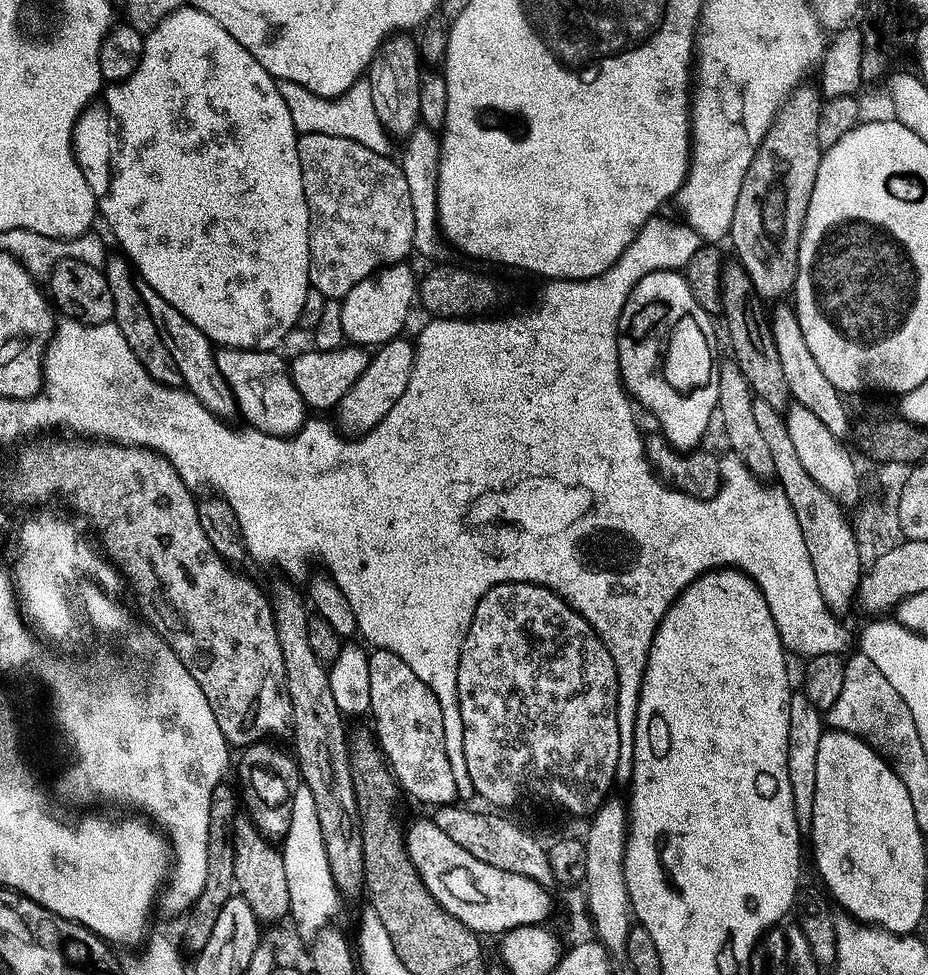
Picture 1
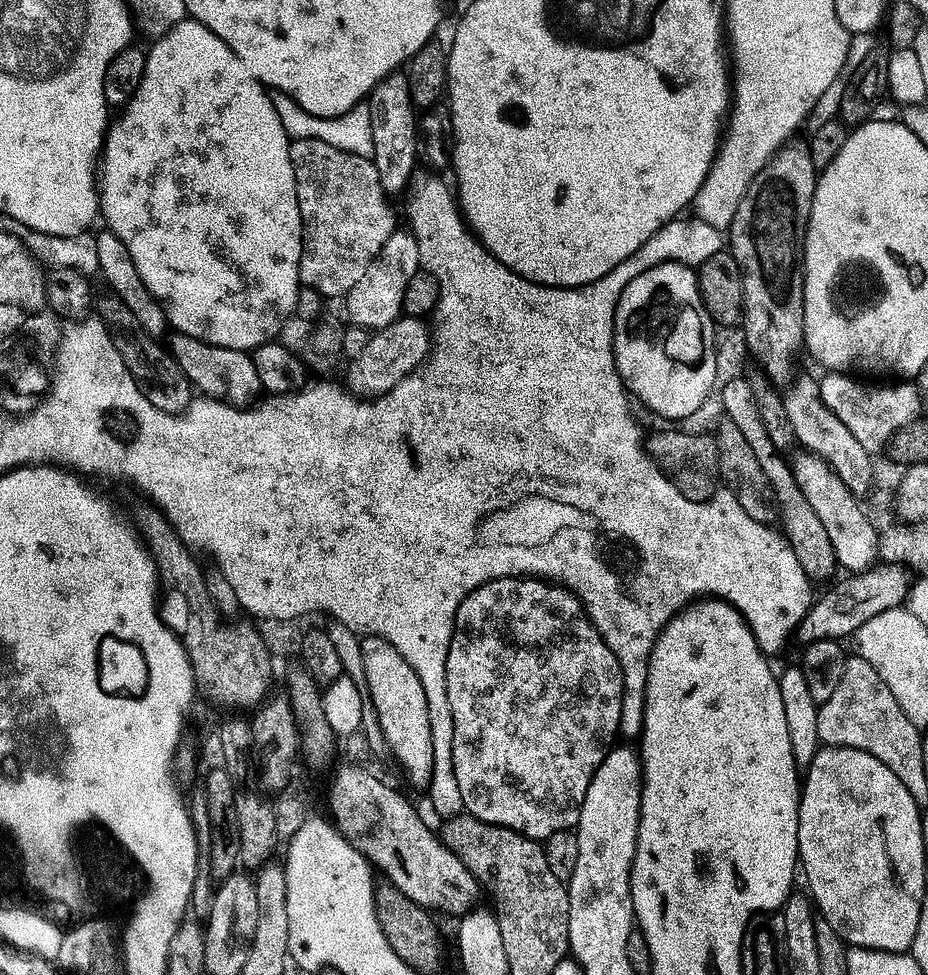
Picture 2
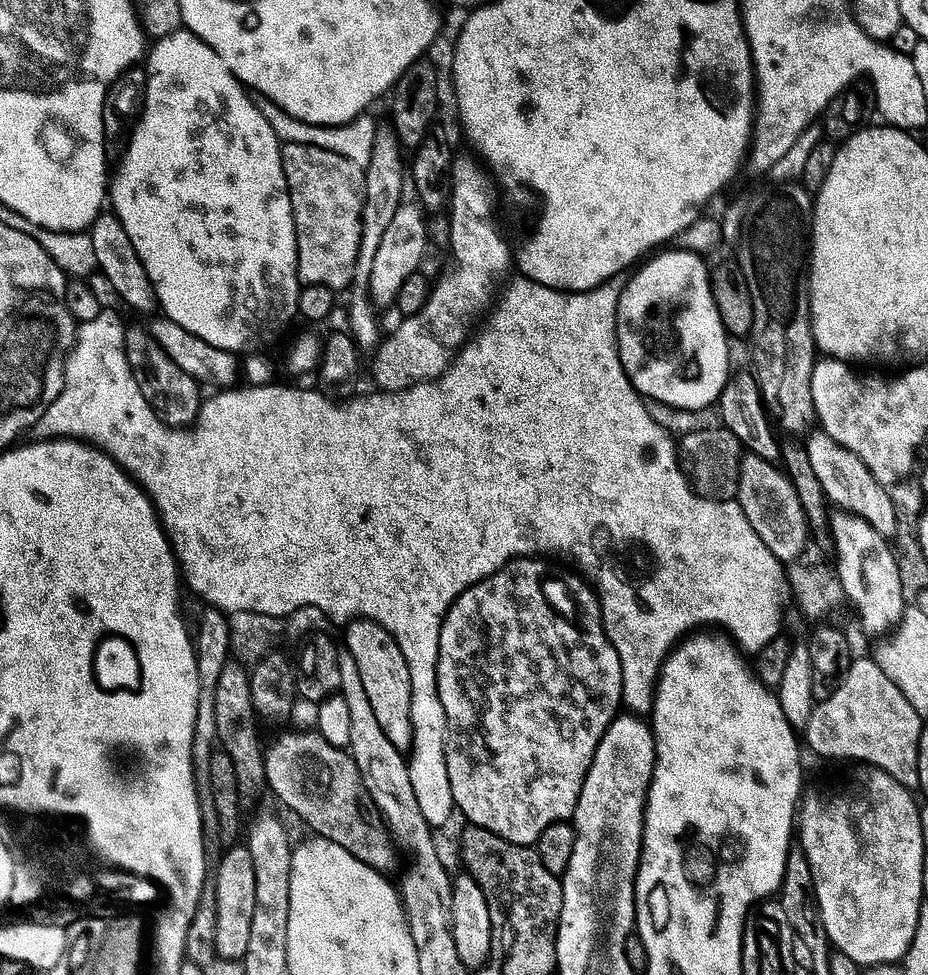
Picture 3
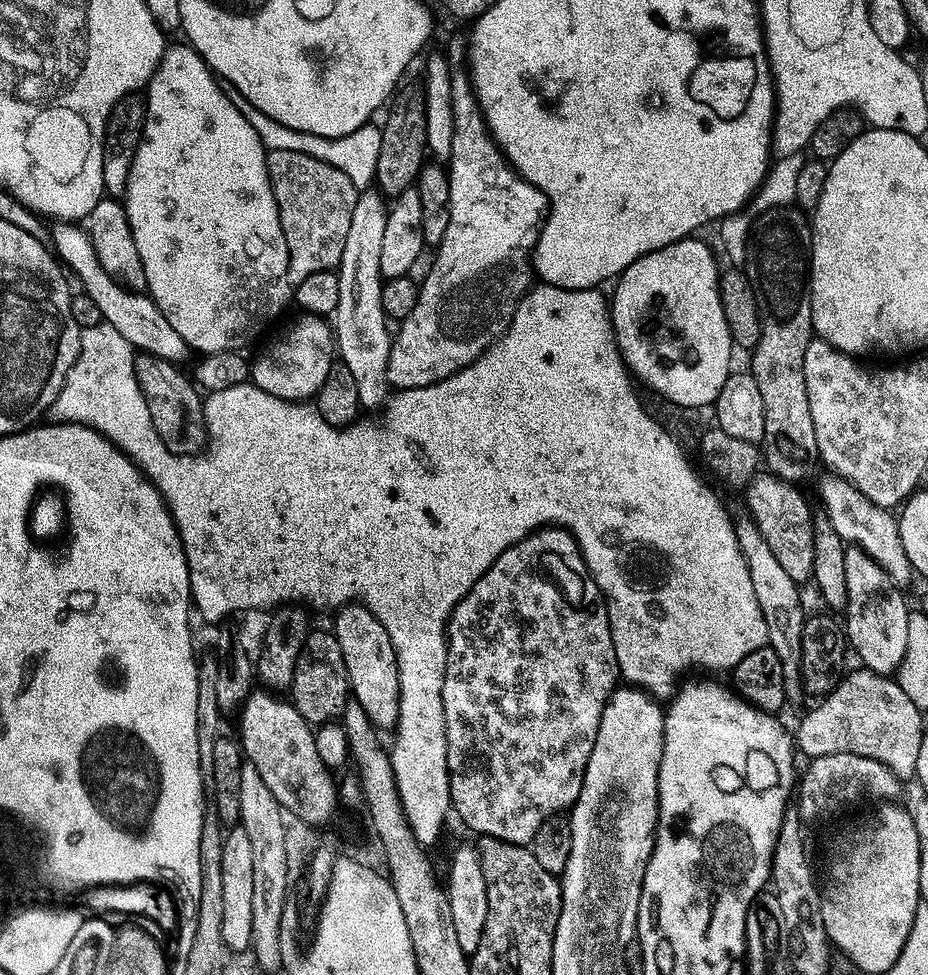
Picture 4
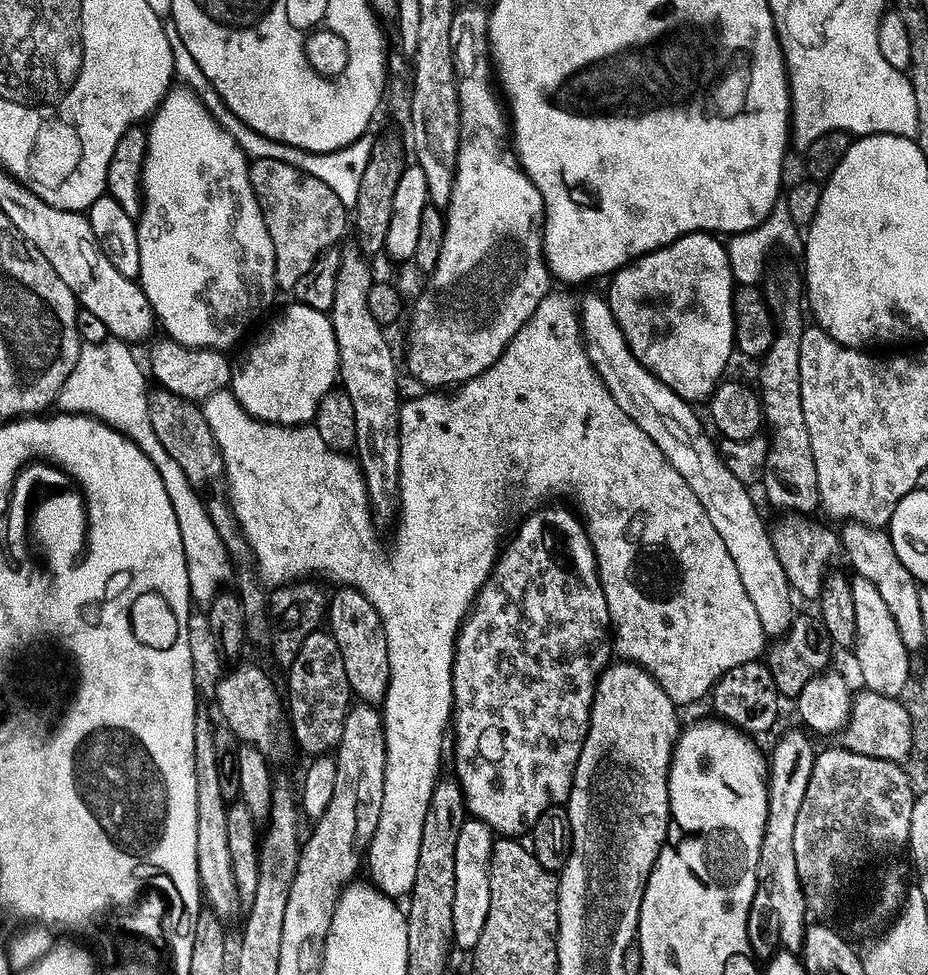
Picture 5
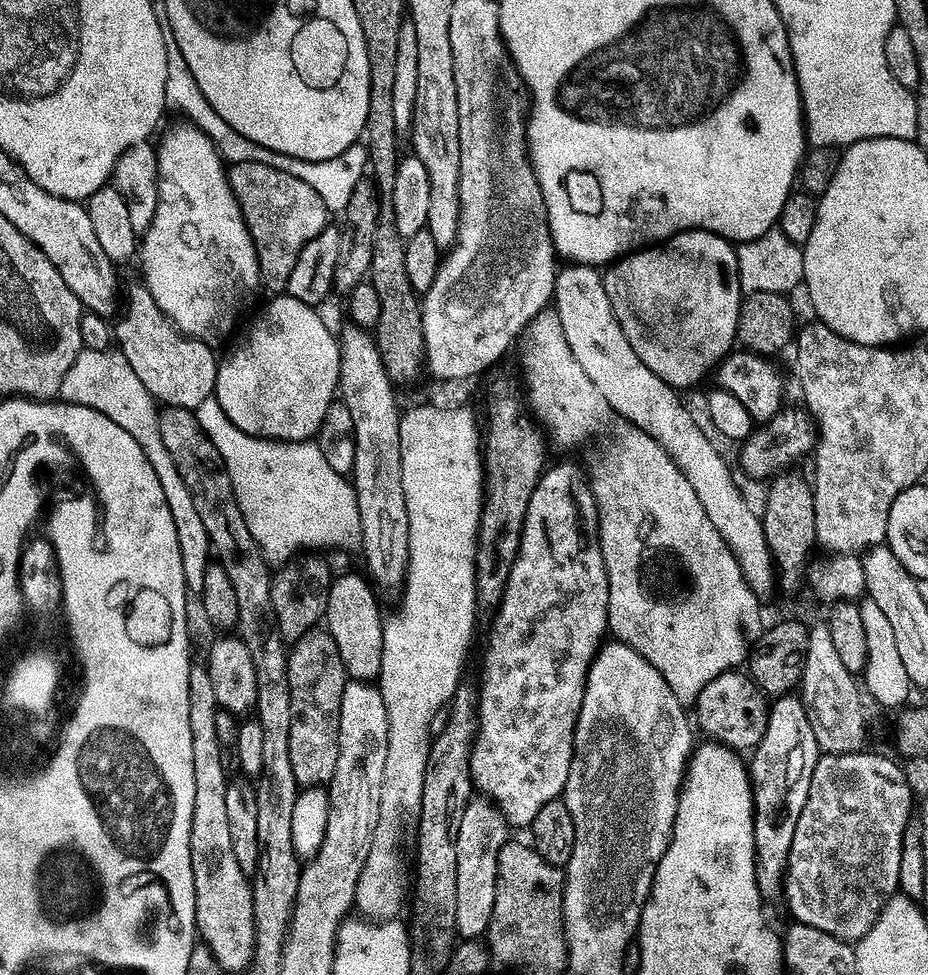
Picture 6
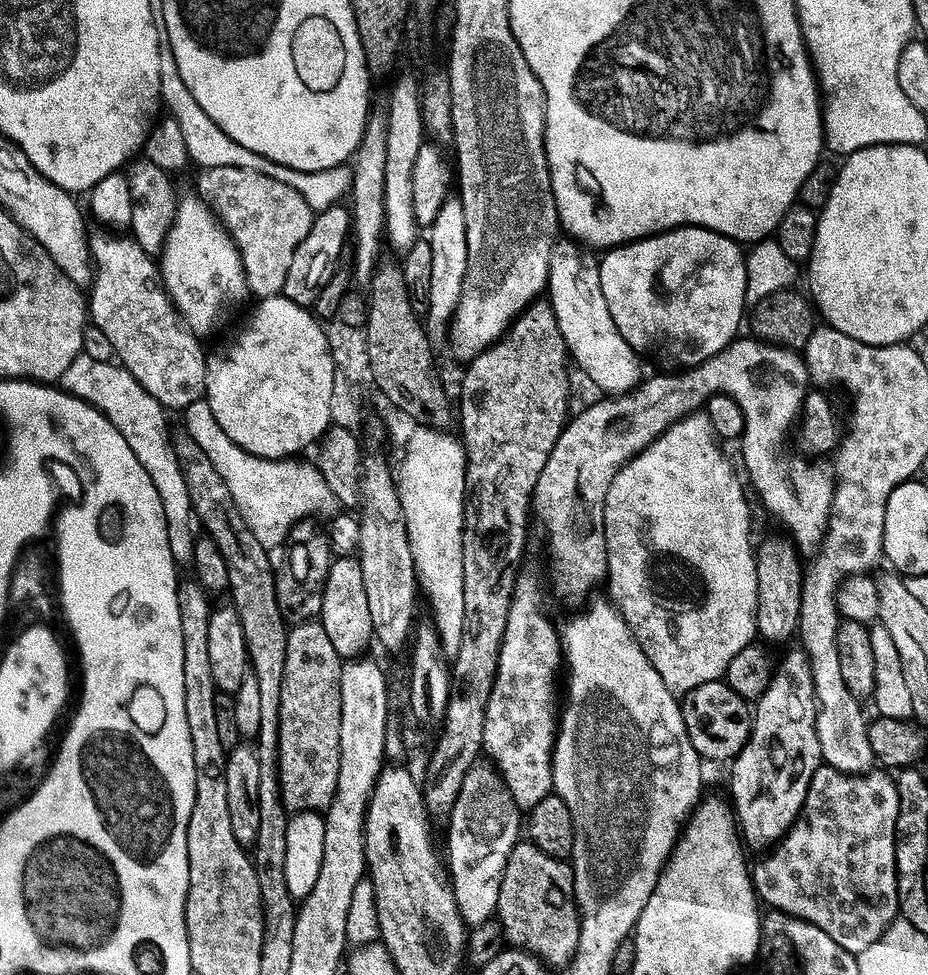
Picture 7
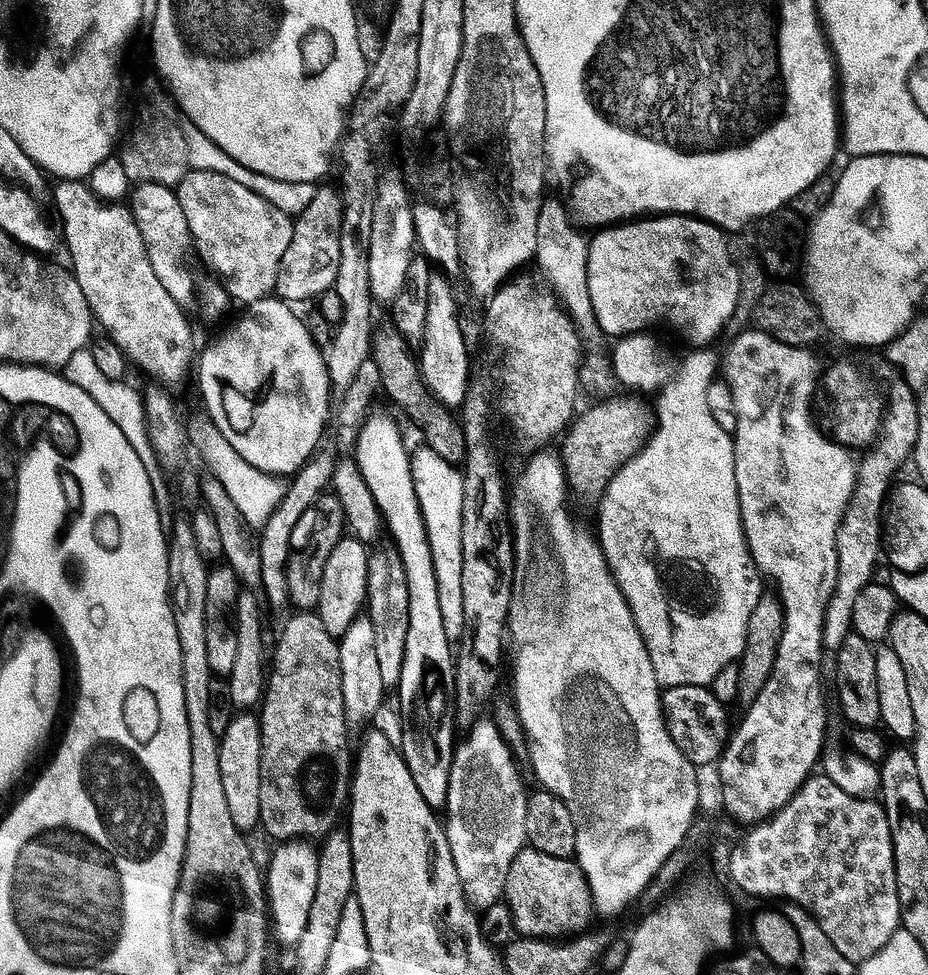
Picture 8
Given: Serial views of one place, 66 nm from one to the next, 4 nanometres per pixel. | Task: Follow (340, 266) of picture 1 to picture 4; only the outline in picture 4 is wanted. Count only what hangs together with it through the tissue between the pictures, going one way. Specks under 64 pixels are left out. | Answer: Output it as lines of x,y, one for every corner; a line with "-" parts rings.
269,152
268,173
290,250
289,284
299,286
312,275
335,273
345,254
357,203
354,182
335,164
297,152

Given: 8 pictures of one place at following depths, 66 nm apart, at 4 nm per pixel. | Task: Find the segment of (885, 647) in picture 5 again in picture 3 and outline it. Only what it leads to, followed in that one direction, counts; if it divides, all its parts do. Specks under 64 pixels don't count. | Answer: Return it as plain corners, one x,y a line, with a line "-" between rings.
838,512
832,517
832,541
834,557
838,560
836,571
847,603
854,606
868,635
885,637
889,630
897,628
908,607
903,598
899,559
889,539
878,534
878,530
874,530
864,519

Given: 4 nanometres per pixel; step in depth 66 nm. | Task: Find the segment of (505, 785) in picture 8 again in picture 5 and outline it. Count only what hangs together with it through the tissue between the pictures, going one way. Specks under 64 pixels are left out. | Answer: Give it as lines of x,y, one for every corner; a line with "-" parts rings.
469,818
464,821
458,834
458,850
454,862
457,877
454,881
454,934
455,947
471,953
482,938
482,930
486,930
486,918
490,918
490,870
492,855
497,837
490,826
482,821

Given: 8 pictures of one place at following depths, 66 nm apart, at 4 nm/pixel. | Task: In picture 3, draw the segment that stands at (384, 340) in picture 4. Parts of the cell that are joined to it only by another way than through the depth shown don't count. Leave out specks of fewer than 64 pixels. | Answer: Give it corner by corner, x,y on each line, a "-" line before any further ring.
386,124
380,127
374,138
372,138
371,162
365,168
365,180
367,182
367,202
363,210
363,236
359,246
358,262
355,264
355,278
349,289
350,308
348,310
350,327
349,333
361,351
375,351
382,342
380,336
380,326
376,318
376,307
371,298
370,284
372,267
376,259
380,244
384,238
384,233
391,225
396,212
404,203
404,180
406,184
406,164
402,162
404,149
400,139
396,135
393,127

